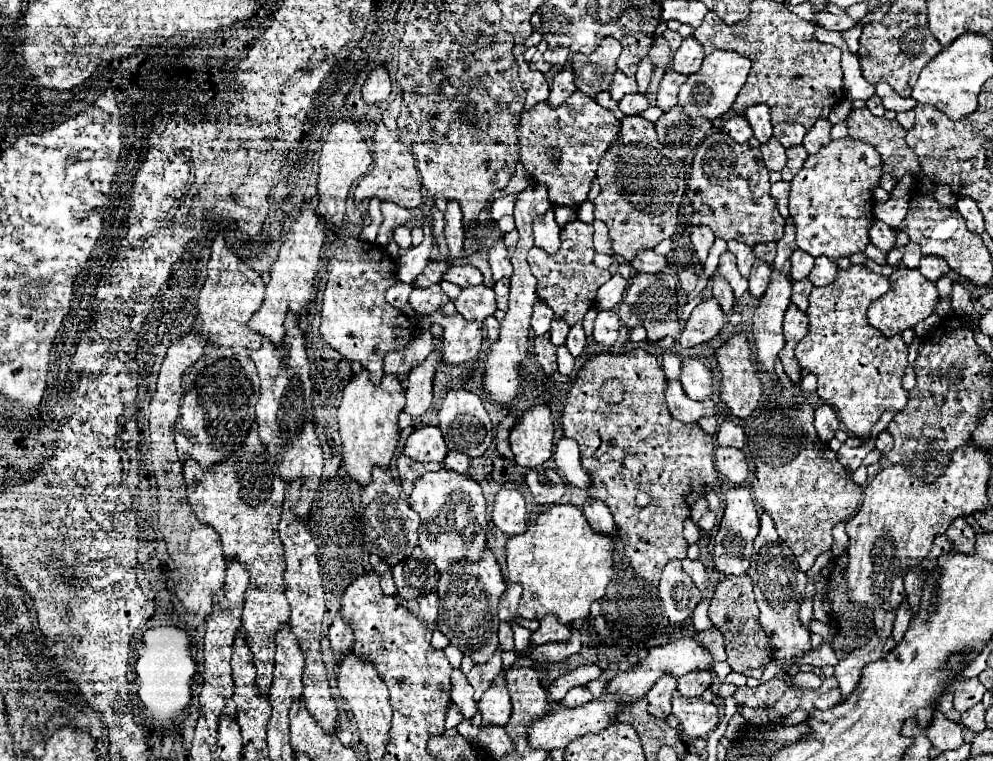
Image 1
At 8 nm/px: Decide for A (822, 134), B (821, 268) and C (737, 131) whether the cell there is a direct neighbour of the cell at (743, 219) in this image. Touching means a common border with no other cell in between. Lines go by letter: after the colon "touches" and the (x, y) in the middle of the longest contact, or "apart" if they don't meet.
A: apart
B: apart
C: touches (734, 139)

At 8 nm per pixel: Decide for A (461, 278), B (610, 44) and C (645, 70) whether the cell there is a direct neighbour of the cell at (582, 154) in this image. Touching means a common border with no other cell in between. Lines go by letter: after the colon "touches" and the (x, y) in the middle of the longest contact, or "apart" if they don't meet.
A: apart
B: touches (585, 94)
C: apart

